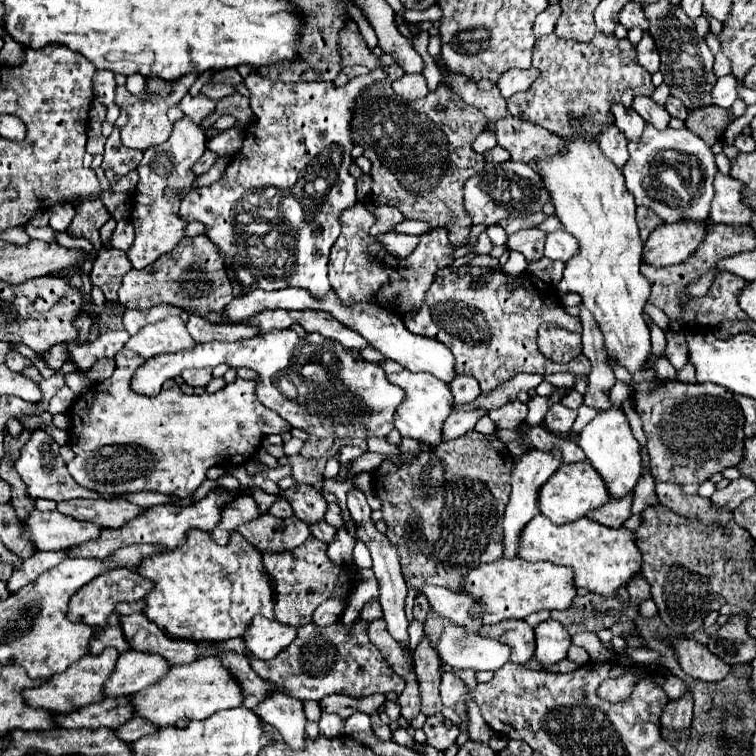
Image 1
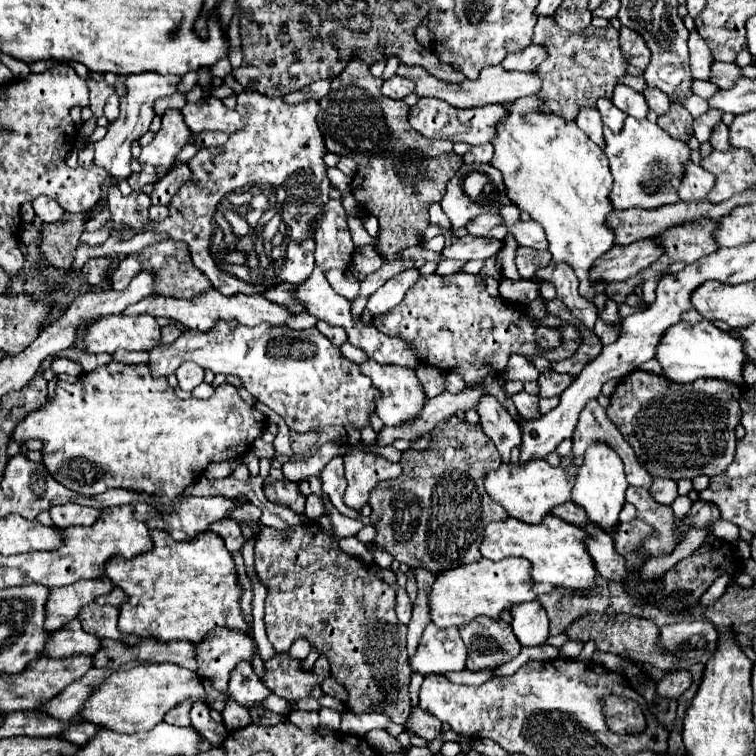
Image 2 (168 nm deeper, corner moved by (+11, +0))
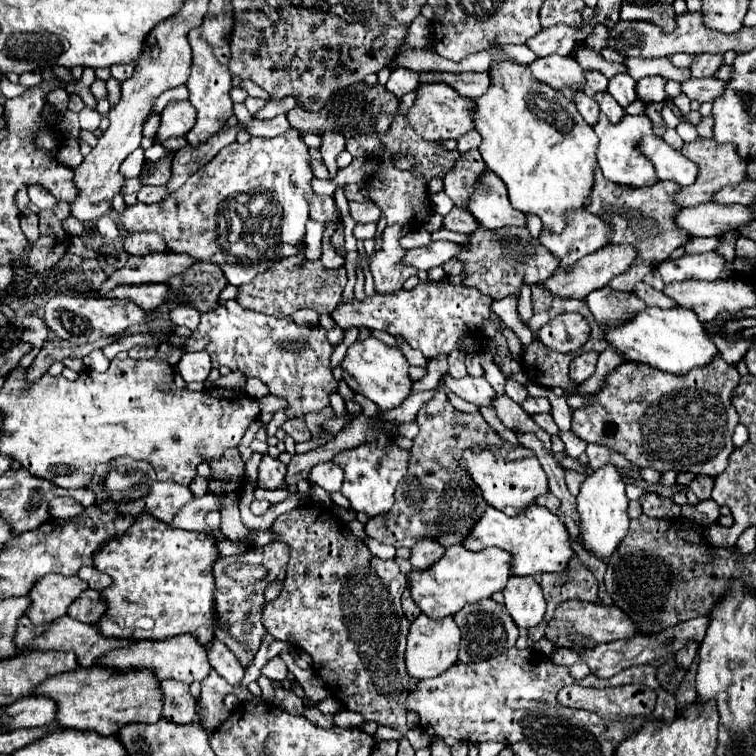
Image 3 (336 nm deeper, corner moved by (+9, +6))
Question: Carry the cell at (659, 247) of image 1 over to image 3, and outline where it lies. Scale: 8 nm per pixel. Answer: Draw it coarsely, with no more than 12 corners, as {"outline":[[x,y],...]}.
{"outline":[[606,245],[542,285],[586,299],[634,261],[630,245]]}

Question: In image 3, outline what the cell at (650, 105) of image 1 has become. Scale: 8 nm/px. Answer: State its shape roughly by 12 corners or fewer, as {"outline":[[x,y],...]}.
{"outline":[[618,73],[608,83],[608,93],[622,105],[636,99],[636,81]]}

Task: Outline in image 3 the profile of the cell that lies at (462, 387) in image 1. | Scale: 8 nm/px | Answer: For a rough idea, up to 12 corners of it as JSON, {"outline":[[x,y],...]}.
{"outline":[[462,351],[448,355],[448,371],[456,379],[466,377]]}

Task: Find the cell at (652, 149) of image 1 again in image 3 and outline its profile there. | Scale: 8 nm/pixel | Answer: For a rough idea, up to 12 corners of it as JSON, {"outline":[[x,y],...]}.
{"outline":[[646,115],[592,125],[606,179],[628,187],[656,183],[654,167],[638,151],[652,133]]}

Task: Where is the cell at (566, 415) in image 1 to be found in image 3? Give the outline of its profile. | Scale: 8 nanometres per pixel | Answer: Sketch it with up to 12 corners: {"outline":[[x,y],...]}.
{"outline":[[506,379],[504,391],[516,403],[528,399],[526,387]]}

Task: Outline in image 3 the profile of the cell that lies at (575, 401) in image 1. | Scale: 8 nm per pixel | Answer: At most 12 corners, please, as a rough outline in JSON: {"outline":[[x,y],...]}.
{"outline":[[528,397],[522,409],[528,415],[548,413],[546,397]]}

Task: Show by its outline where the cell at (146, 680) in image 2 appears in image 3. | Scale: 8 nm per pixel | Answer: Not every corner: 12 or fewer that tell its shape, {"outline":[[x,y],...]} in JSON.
{"outline":[[76,667],[34,695],[64,729],[116,735],[162,719],[152,671]]}

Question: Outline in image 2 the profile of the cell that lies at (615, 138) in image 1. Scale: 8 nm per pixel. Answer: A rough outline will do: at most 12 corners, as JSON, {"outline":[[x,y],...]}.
{"outline":[[580,109],[576,125],[604,149],[604,123],[596,109]]}

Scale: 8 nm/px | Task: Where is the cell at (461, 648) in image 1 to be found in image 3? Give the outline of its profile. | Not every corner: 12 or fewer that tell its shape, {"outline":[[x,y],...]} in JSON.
{"outline":[[418,615],[406,637],[406,673],[436,677],[458,657],[452,617]]}

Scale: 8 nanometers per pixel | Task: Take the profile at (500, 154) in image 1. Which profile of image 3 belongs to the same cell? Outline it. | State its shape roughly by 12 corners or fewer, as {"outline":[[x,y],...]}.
{"outline":[[470,129],[458,137],[458,151],[478,147],[482,137]]}

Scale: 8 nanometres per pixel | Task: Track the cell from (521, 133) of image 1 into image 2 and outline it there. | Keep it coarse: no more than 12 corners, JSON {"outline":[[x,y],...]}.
{"outline":[[440,99],[410,109],[416,131],[486,145],[508,109],[456,109]]}

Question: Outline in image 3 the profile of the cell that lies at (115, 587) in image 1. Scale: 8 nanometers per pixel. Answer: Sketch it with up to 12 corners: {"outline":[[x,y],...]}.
{"outline":[[56,573],[30,589],[26,617],[46,625],[68,613],[86,581]]}

